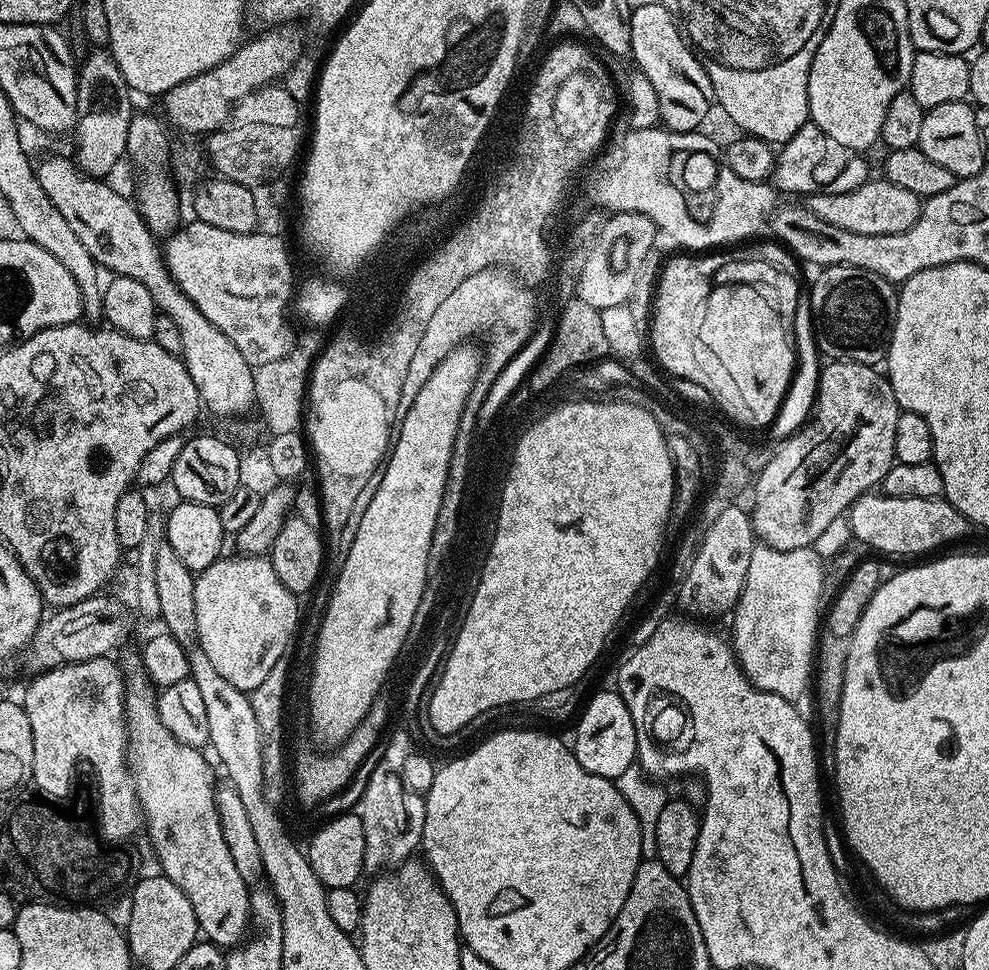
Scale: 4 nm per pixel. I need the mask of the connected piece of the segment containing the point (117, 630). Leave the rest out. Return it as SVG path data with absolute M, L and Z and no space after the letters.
M108 594L91 596L69 608L53 611L52 617L49 615L41 619L40 628L22 656L32 674L49 672L62 664L77 664L99 656L111 657L115 648L127 642L132 632L132 616L122 601L104 595Z

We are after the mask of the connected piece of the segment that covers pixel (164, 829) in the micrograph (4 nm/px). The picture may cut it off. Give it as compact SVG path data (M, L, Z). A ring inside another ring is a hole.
M143 671L128 672L126 676L127 687L124 689L124 721L128 723L128 770L132 774L132 781L136 787L136 796L140 799L140 811L142 813L143 823L148 828L148 836L152 839L152 848L156 851L156 860L160 863L159 871L170 882L174 882L174 886L178 886L178 890L182 890L182 894L186 894L186 898L190 898L190 906L194 906L194 918L196 919L196 927L201 933L204 932L209 941L215 944L221 950L231 949L233 946L239 945L245 939L246 933L250 928L250 917L248 915L248 894L249 885L244 883L242 874L238 874L238 866L234 866L234 858L230 858L230 850L226 846L226 838L222 838L222 826L218 822L218 810L216 809L216 789L218 781L212 777L212 768L208 765L205 754L199 748L191 748L182 742L178 742L178 738L174 738L174 734L170 734L170 730L166 730L166 726L162 726L162 718L158 718L158 706L156 705L157 689L151 680L144 675Z

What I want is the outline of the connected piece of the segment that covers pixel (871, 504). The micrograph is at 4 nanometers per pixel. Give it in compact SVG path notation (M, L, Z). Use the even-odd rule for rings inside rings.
M873 490L859 496L846 513L853 537L861 540L868 548L876 552L885 552L888 556L920 556L923 552L932 552L935 548L944 548L955 540L960 540L970 529L970 521L949 501L943 498L898 498L885 496Z

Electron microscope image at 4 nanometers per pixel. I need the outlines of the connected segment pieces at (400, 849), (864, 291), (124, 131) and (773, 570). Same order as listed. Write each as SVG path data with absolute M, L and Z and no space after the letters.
M376 768L368 776L364 784L364 793L360 796L360 809L358 815L362 822L362 834L366 838L364 847L364 872L370 874L383 874L413 855L412 852L421 847L424 839L424 823L426 810L424 809L424 796L402 782L399 771L388 768Z
M839 264L829 268L821 267L816 281L810 284L812 296L813 330L819 351L829 361L849 360L859 364L879 365L888 355L888 347L892 341L892 331L898 310L898 288L886 278L874 274L870 270L862 270L854 266Z
M104 46L93 47L91 51L92 53L79 63L76 77L78 115L74 129L74 137L76 136L74 159L85 176L104 178L120 159L125 159L134 111L132 105L134 96L126 78L122 78L122 70L112 57L111 51Z
M757 546L750 554L750 570L734 609L730 643L740 667L753 686L763 692L777 692L782 698L799 701L804 691L809 691L810 677L814 672L814 653L817 651L818 629L822 624L820 595L824 592L825 561L813 547L798 550L774 550Z

